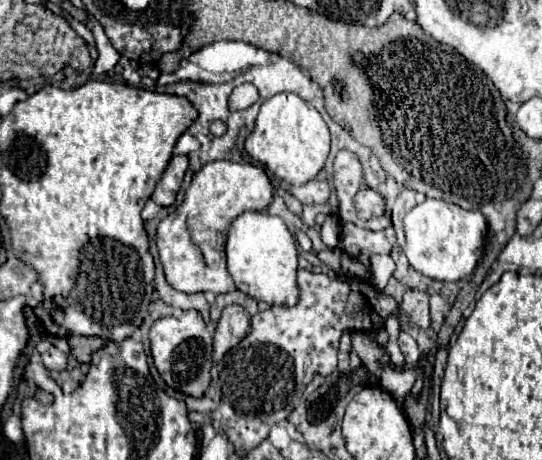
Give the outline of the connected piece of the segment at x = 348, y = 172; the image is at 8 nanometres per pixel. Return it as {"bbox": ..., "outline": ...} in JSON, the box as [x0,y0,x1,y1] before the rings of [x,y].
{"bbox":[334,150,390,230],"outline":[[[342,150],[338,152],[334,160],[334,186],[336,186],[336,196],[340,202],[340,216],[356,226],[364,226],[368,230],[382,230],[390,224],[386,216],[372,218],[372,220],[360,220],[354,212],[354,194],[358,188],[364,184],[362,178],[362,166],[356,158],[356,154]]]}

